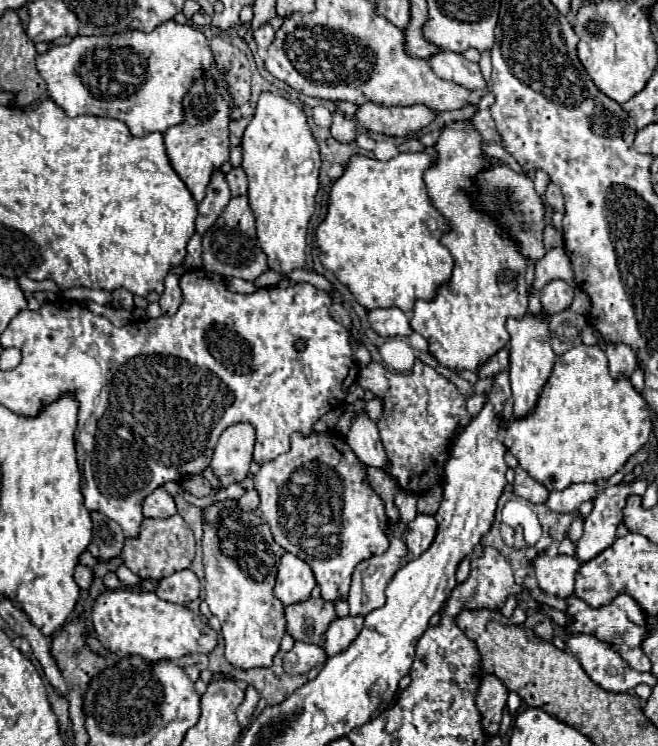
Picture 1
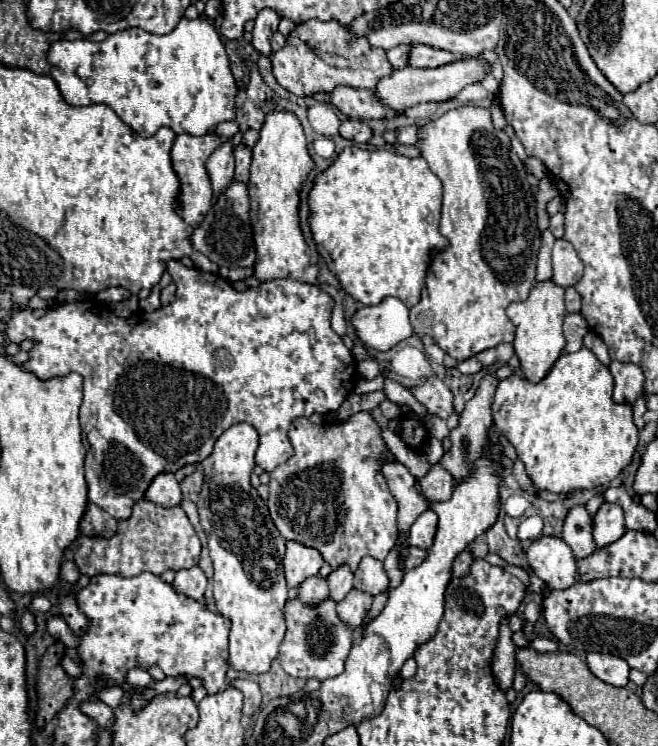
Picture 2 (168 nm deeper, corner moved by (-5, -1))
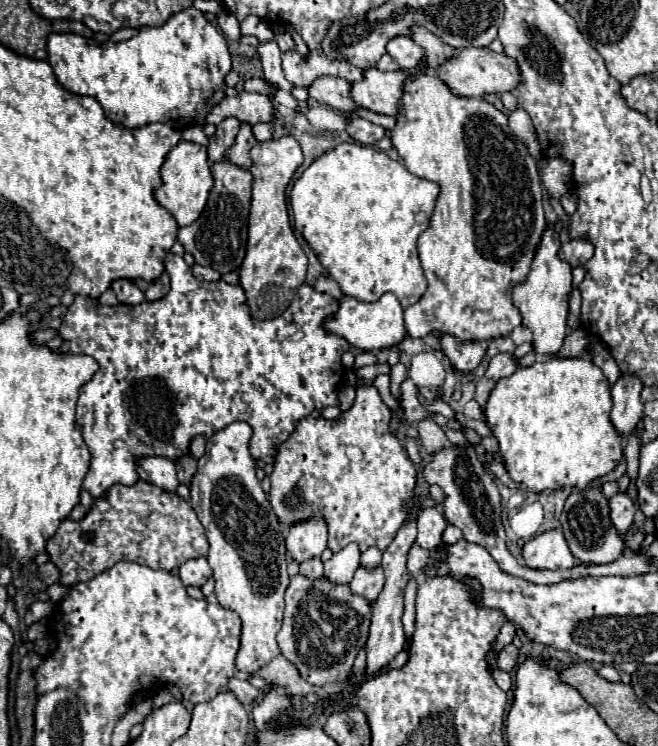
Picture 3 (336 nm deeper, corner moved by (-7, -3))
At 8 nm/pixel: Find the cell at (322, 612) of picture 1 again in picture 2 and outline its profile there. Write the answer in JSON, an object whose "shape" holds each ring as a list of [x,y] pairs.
{"shape":[[[318,573],[318,575],[312,575],[308,577],[302,585],[300,585],[300,595],[298,595],[302,601],[314,605],[318,601],[324,601],[328,595],[328,585],[326,585],[326,579]]]}

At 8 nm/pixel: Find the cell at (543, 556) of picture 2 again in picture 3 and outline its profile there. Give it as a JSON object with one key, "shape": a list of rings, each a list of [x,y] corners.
{"shape":[[[552,529],[552,531],[544,531],[540,535],[536,535],[534,539],[530,539],[524,549],[522,549],[522,555],[524,555],[524,561],[528,567],[532,569],[568,569],[568,567],[574,567],[576,565],[576,559],[574,555],[568,551],[568,543],[562,535],[560,529]]]}

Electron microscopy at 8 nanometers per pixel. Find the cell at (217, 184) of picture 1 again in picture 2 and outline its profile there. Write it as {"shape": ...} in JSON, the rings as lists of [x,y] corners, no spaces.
{"shape":[[[226,139],[208,157],[206,169],[208,169],[208,175],[210,175],[212,189],[216,191],[214,195],[222,193],[222,189],[226,189],[226,185],[230,185],[230,181],[234,179],[234,147],[232,147],[232,139]]]}

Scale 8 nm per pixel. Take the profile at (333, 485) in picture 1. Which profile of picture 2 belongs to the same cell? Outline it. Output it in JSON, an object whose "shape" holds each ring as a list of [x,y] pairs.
{"shape":[[[352,413],[346,421],[326,425],[314,425],[306,417],[298,417],[292,421],[288,437],[294,447],[294,455],[270,473],[270,497],[266,501],[270,517],[274,519],[274,525],[278,527],[280,535],[302,545],[314,545],[332,569],[342,563],[348,563],[352,569],[356,569],[364,555],[384,561],[390,549],[394,549],[396,545],[398,527],[396,501],[380,469],[384,463],[396,461],[396,457],[386,447],[380,435],[380,425],[374,421],[372,413]]]}

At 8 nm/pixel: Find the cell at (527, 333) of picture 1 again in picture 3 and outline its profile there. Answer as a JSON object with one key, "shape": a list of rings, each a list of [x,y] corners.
{"shape":[[[546,229],[538,245],[538,251],[534,255],[532,271],[528,273],[526,281],[522,285],[516,285],[512,291],[512,301],[522,315],[522,325],[530,329],[534,335],[532,345],[536,355],[556,355],[568,335],[566,319],[568,319],[568,299],[572,287],[572,269],[568,263],[558,259],[556,255],[558,247],[560,247],[560,239],[556,231]]]}

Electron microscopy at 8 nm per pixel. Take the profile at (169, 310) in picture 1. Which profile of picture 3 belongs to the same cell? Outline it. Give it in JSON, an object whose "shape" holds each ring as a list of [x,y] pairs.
{"shape":[[[162,273],[154,283],[150,283],[148,291],[146,291],[146,299],[148,301],[156,301],[156,299],[162,299],[166,293],[168,293],[168,287],[170,287],[170,279],[166,273]]]}

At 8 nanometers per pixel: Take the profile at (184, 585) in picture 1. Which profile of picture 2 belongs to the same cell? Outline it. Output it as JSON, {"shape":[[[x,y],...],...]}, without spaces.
{"shape":[[[196,565],[196,567],[190,567],[190,569],[180,569],[176,573],[176,579],[174,579],[174,589],[178,589],[180,593],[196,599],[196,601],[202,601],[204,599],[204,591],[206,591],[206,575],[204,571]]]}

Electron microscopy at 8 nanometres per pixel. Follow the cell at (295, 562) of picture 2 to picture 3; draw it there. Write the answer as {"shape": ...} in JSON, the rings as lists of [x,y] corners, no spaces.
{"shape":[[[310,519],[292,525],[286,537],[286,549],[296,563],[320,557],[326,549],[326,523],[322,519]]]}

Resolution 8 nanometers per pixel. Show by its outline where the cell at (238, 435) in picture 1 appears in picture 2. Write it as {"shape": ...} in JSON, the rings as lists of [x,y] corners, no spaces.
{"shape":[[[236,423],[230,429],[226,429],[214,443],[214,451],[200,463],[204,471],[204,487],[196,503],[200,513],[200,525],[204,527],[208,537],[210,559],[214,563],[214,601],[218,611],[232,621],[230,665],[236,671],[246,671],[246,673],[266,673],[270,669],[270,663],[276,659],[278,645],[282,643],[282,637],[286,633],[282,607],[288,599],[288,587],[282,567],[286,541],[282,539],[274,521],[270,519],[266,503],[250,485],[256,447],[258,447],[258,433],[252,425]]]}

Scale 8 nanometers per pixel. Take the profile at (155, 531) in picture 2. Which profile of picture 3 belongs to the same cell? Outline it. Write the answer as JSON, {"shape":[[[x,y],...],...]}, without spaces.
{"shape":[[[138,481],[134,487],[114,485],[108,491],[106,499],[96,499],[92,511],[82,521],[66,519],[62,521],[56,535],[46,543],[46,551],[52,557],[52,561],[60,569],[60,583],[72,585],[80,581],[88,581],[94,575],[106,571],[112,567],[112,563],[118,561],[136,561],[140,565],[152,567],[152,569],[164,569],[170,571],[174,567],[180,567],[188,559],[198,559],[208,555],[208,539],[204,533],[202,523],[198,521],[194,509],[188,501],[180,499],[178,495],[166,493],[154,485],[148,485],[144,481]]]}

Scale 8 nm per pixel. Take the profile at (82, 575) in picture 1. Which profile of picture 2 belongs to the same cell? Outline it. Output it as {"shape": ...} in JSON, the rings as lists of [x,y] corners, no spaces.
{"shape":[[[64,561],[64,563],[60,565],[60,579],[62,579],[64,583],[76,583],[78,577],[80,577],[78,567],[76,567],[72,561]]]}

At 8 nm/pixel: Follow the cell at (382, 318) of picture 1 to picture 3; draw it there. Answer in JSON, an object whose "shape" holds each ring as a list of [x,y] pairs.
{"shape":[[[386,293],[374,303],[362,303],[352,297],[344,297],[340,301],[338,313],[326,321],[326,329],[344,337],[350,345],[362,349],[362,351],[380,351],[380,349],[390,349],[404,341],[408,337],[408,329],[404,323],[404,309],[396,295]]]}

